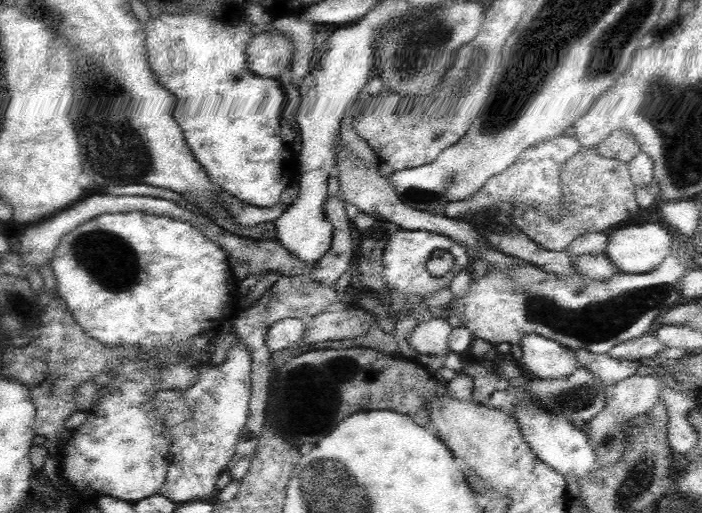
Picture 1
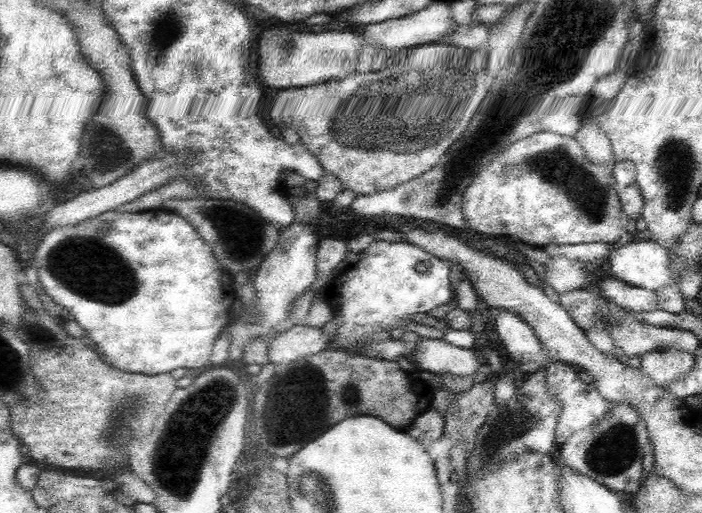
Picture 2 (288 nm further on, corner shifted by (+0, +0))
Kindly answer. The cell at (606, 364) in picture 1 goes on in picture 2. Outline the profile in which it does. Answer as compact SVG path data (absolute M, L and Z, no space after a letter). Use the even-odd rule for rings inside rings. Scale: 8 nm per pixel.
M560 360L550 362L546 368L546 382L548 382L548 392L558 398L562 402L562 414L558 418L558 426L556 426L556 444L564 444L566 440L570 440L570 436L574 436L574 432L578 432L580 428L586 428L590 424L594 424L594 420L602 420L612 408L614 402L606 400L600 396L598 388L594 384L584 384L580 380L580 372L578 368L564 364Z

